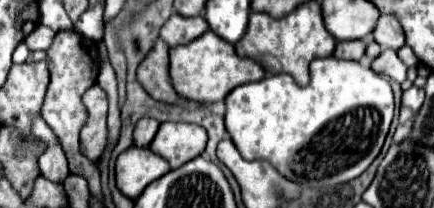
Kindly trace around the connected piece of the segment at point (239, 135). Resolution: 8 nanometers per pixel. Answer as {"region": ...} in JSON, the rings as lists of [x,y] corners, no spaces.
{"region":[[[334,56],[312,60],[310,84],[298,86],[290,74],[266,76],[234,88],[226,96],[226,130],[246,160],[268,160],[284,178],[306,188],[334,186],[358,178],[378,156],[394,116],[394,96],[390,82],[360,62],[338,60]]]}

